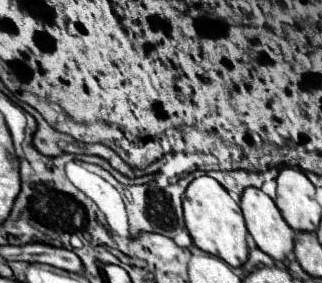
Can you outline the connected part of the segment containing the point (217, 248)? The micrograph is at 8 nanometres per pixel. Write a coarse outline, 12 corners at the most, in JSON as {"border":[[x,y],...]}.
{"border":[[209,175],[185,191],[199,249],[241,267],[249,255],[241,207]]}

